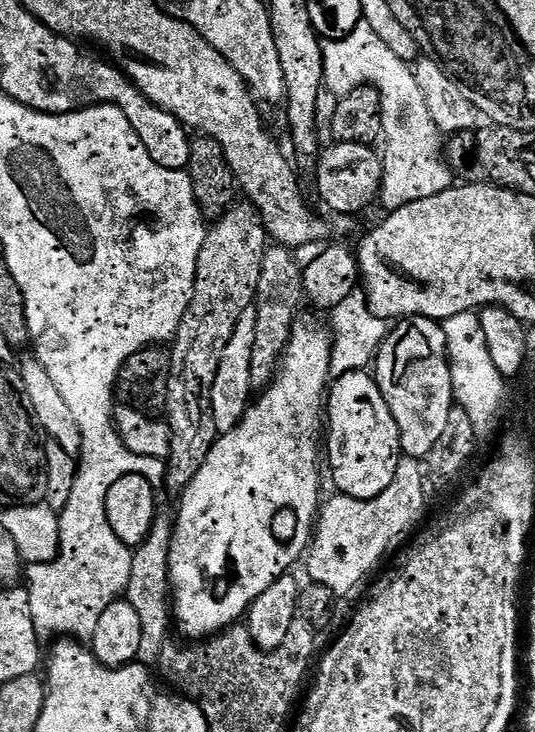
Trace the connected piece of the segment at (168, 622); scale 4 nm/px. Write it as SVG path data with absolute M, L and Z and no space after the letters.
M157 511L152 528L148 536L134 548L132 565L130 566L130 582L126 599L130 606L138 613L142 626L142 646L138 646L136 660L145 666L156 666L160 662L162 646L169 641L168 627L173 627L172 607L170 605L170 589L168 586L168 555L174 516L170 511Z

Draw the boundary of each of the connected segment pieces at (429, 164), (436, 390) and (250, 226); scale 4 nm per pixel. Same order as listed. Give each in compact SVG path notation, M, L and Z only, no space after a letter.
M397 58L397 60L392 60L392 64L388 64L388 72L380 72L380 76L368 76L368 83L372 87L376 88L380 92L380 105L382 106L382 114L385 119L384 130L382 133L383 139L386 141L388 139L388 149L383 149L382 159L384 162L384 181L380 187L380 195L378 197L379 203L385 204L385 209L395 210L406 206L410 202L418 202L422 198L434 198L434 194L442 194L447 188L453 187L454 184L454 173L446 159L446 140L445 137L440 132L438 126L434 124L433 118L430 118L430 113L426 108L426 101L422 96L422 91L418 88L418 82L415 80L415 74L413 72L413 65L407 60L402 58Z
M425 316L403 317L380 343L374 375L394 422L398 422L401 453L423 461L434 450L434 442L438 442L454 406L443 323Z
M247 202L233 204L221 220L215 221L205 231L202 250L198 254L196 263L194 294L170 344L172 361L168 371L166 419L172 437L163 487L176 492L175 494L183 493L184 489L190 486L194 474L202 470L202 462L206 462L206 454L210 454L210 450L216 445L218 433L214 426L212 391L214 378L218 378L218 362L222 358L222 350L226 350L226 342L230 342L234 334L234 326L238 326L238 318L242 318L242 310L253 307L258 290L258 274L262 274L262 258L268 247L270 247L270 237L264 228L262 218Z

